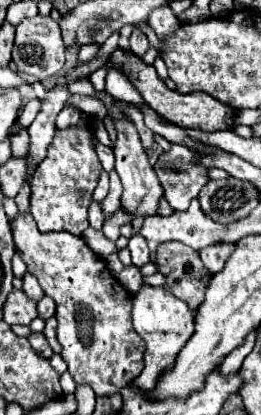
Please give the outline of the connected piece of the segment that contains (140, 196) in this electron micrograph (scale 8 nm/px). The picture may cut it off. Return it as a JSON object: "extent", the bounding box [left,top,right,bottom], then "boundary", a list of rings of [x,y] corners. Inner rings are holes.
{"extent":[115,121,163,217],"boundary":[[[115,121],[117,123],[117,141],[115,141],[115,171],[121,177],[123,183],[123,195],[121,195],[121,209],[131,213],[133,217],[147,217],[157,215],[159,211],[159,199],[163,197],[163,187],[153,171],[153,167],[147,161],[147,153],[141,147],[139,135],[135,131],[135,125],[131,121]]]}

